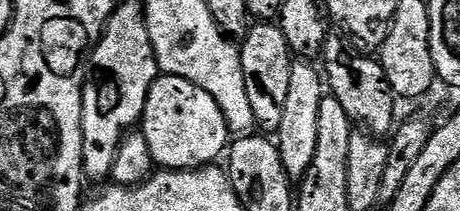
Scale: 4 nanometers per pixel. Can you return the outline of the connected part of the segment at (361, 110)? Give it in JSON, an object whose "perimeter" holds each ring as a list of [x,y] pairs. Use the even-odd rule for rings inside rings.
{"perimeter":[[[333,47],[325,50],[324,61],[327,61],[327,65],[324,73],[328,78],[329,92],[340,103],[340,107],[348,111],[351,122],[358,124],[359,121],[363,125],[359,125],[363,130],[374,135],[386,132],[389,134],[396,125],[396,120],[394,121],[396,98],[382,70],[381,60],[370,55],[354,56],[358,57],[349,57],[344,50]]]}

